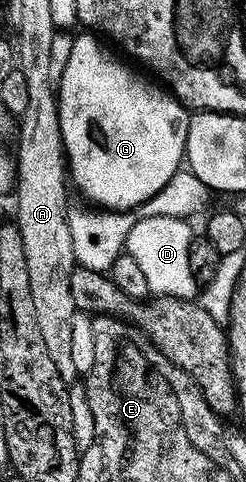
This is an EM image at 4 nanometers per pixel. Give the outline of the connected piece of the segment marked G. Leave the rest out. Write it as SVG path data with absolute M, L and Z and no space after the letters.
M77 34L72 40L70 61L66 61L58 84L66 167L74 187L76 182L77 189L85 196L80 195L89 204L109 211L130 211L158 194L176 171L181 170L190 111L175 95L166 93L163 86L147 83L142 76L128 71L127 65L119 63L95 34L80 34L84 35Z

